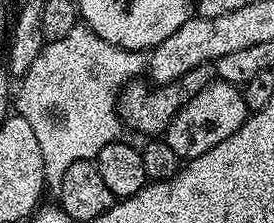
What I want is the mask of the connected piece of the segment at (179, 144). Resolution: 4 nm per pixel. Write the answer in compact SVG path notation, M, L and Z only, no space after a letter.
M212 83L206 88L199 89L190 100L188 97L182 103L181 109L175 114L168 130L163 134L167 146L171 146L171 150L175 150L175 154L179 154L182 162L199 158L203 154L207 154L207 150L219 146L219 142L223 142L223 138L231 138L231 134L240 130L250 115L251 111L245 105L242 89L238 85Z

